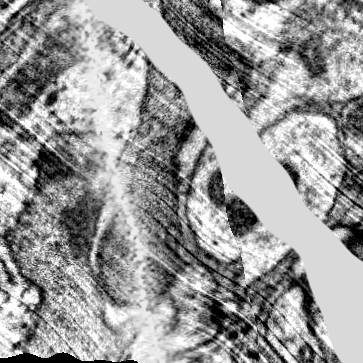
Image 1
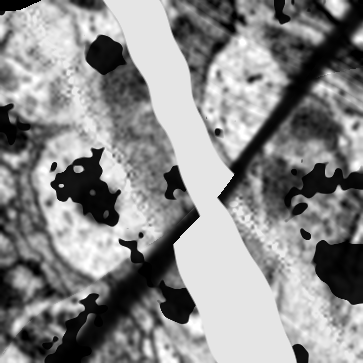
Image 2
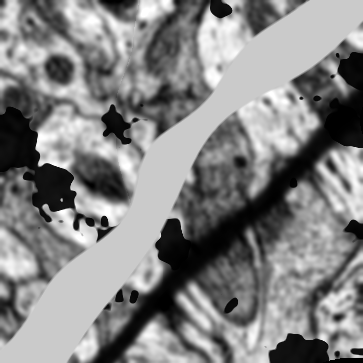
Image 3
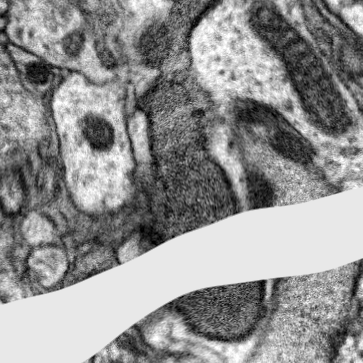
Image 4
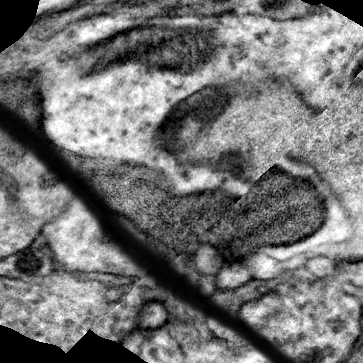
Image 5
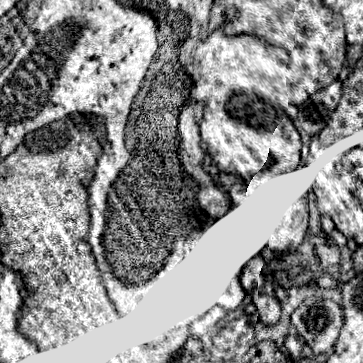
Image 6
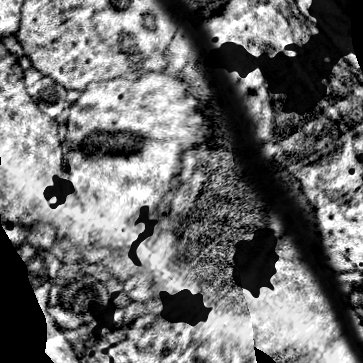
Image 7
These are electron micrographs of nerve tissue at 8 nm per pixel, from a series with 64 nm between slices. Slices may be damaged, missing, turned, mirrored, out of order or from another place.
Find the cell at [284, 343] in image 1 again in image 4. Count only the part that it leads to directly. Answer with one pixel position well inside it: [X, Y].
[48, 265]

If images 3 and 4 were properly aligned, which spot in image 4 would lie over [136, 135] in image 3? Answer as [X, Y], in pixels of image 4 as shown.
[132, 129]

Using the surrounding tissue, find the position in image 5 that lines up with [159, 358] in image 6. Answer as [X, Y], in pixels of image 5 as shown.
[359, 246]

